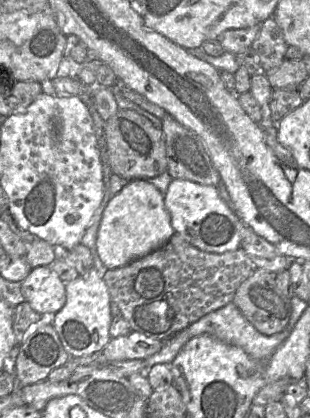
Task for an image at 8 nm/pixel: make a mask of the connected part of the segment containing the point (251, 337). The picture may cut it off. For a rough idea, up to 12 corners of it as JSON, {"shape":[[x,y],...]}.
{"shape":[[231,302],[206,314],[145,359],[146,371],[171,364],[199,335],[265,359],[292,329],[263,335]]}

